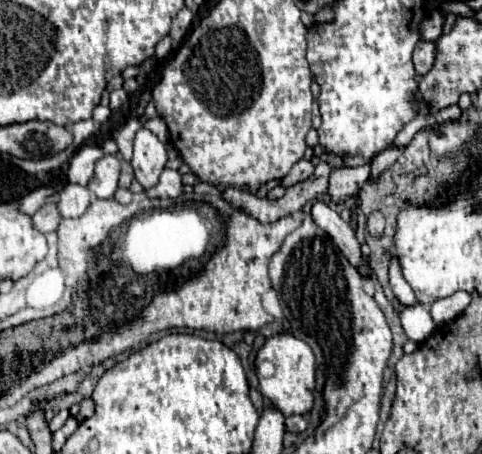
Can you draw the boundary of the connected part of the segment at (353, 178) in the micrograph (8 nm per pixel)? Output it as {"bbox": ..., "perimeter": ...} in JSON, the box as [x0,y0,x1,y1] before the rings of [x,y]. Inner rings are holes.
{"bbox":[328,162,370,204],"perimeter":[[[366,162],[366,166],[358,166],[358,168],[334,170],[330,174],[330,182],[328,182],[328,196],[332,198],[332,202],[344,204],[348,198],[358,196],[358,192],[366,184],[368,176],[370,176],[370,162]]]}

